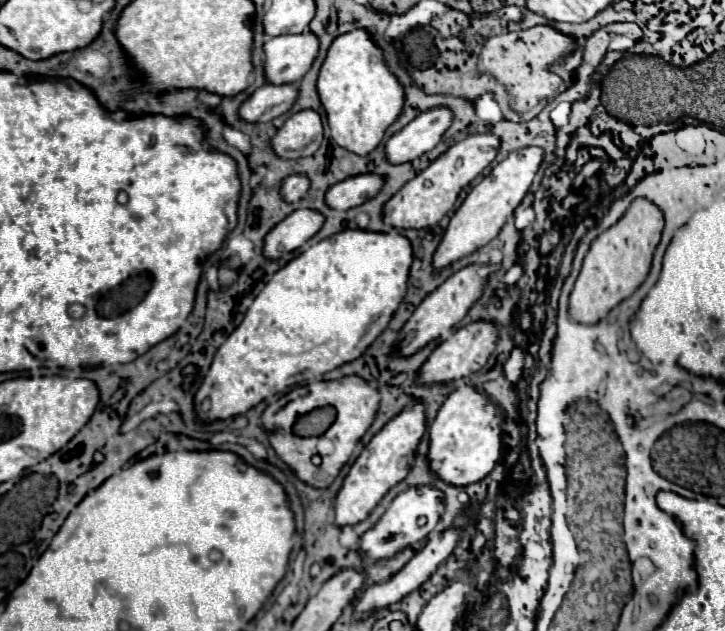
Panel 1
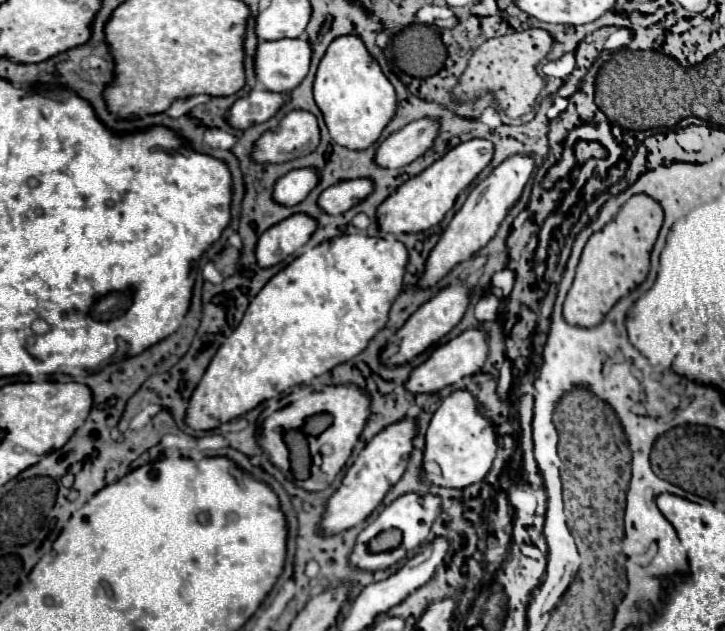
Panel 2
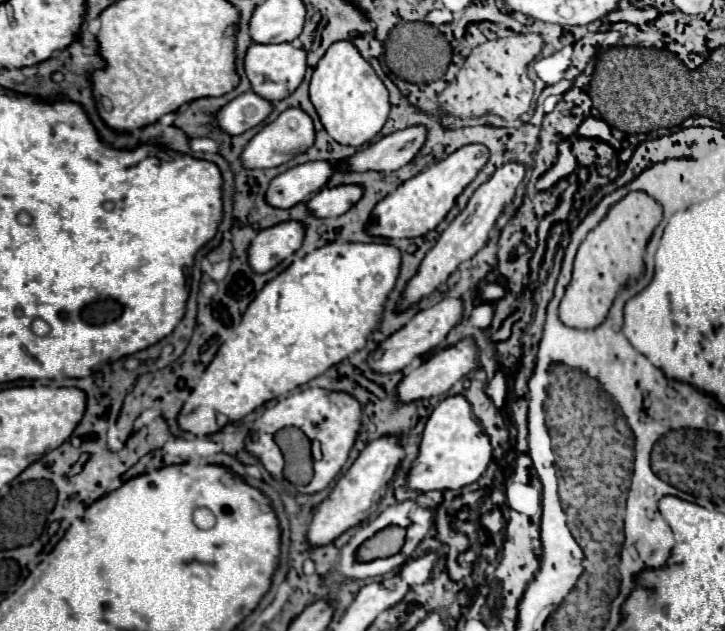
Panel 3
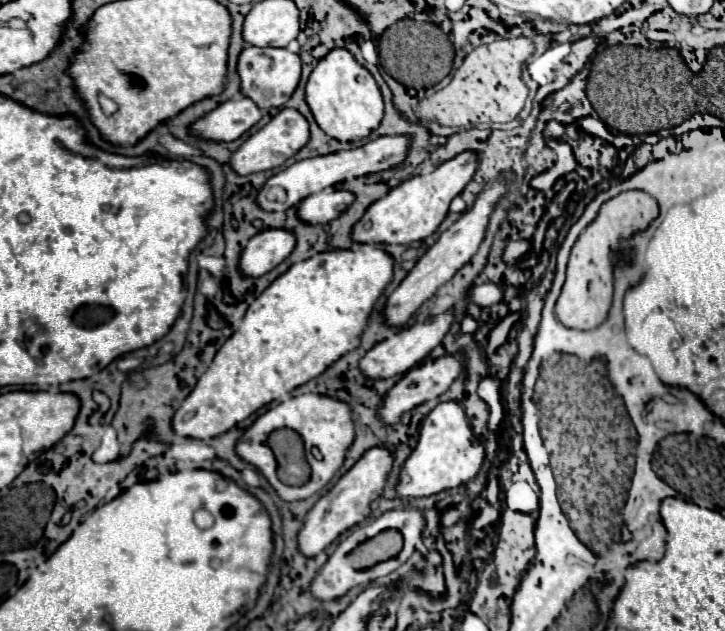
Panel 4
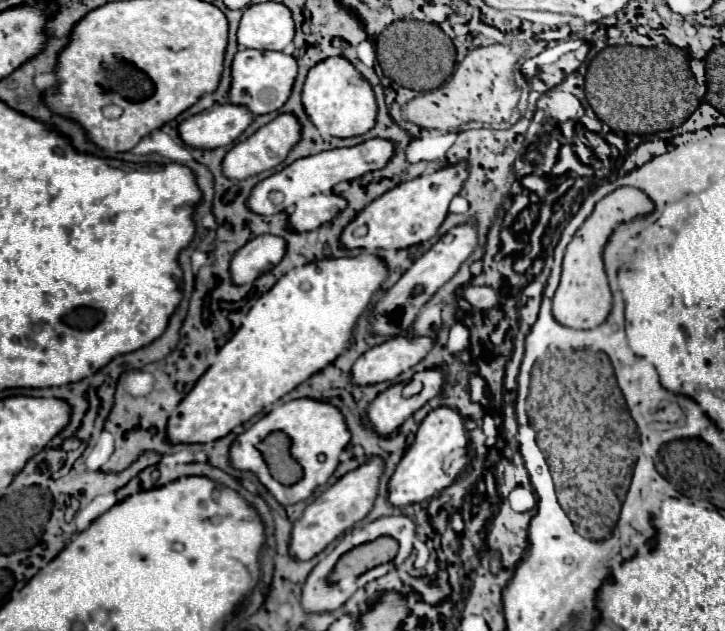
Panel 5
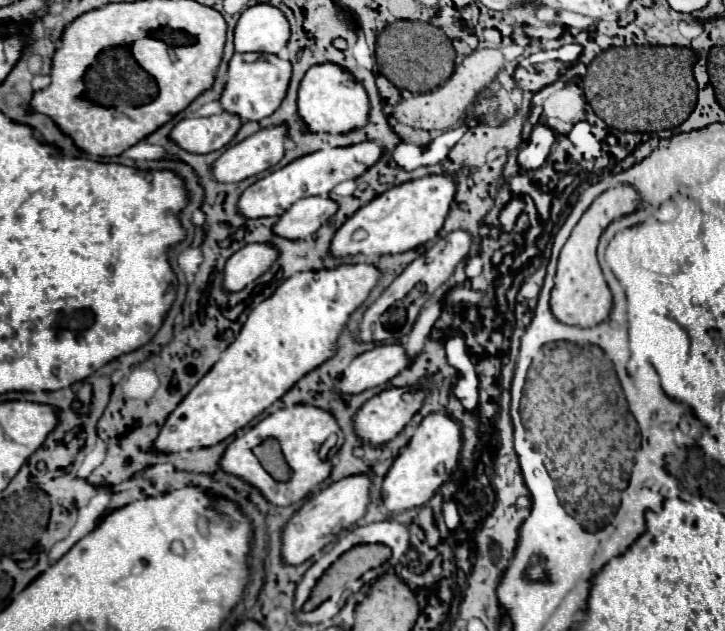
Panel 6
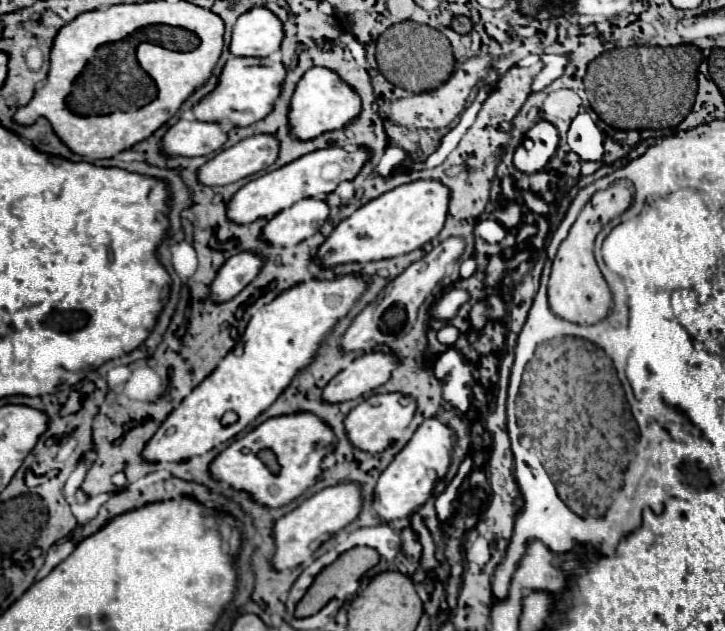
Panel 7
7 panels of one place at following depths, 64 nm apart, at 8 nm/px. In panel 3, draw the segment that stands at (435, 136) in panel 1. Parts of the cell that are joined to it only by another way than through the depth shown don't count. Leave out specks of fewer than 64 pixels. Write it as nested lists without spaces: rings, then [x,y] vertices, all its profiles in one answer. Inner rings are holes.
[[[410,126],[400,132],[392,132],[372,144],[370,148],[358,152],[348,160],[352,170],[376,170],[394,172],[410,164],[426,144],[426,126]]]

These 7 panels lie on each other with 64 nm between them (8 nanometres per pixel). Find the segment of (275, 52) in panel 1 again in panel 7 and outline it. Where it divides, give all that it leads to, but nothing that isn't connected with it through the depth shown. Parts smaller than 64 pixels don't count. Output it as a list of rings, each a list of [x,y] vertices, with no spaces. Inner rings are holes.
[[[232,56],[220,74],[216,90],[194,106],[194,116],[204,122],[218,122],[232,126],[254,124],[272,112],[274,102],[280,96],[284,78],[286,68],[282,62],[274,62],[270,58]]]

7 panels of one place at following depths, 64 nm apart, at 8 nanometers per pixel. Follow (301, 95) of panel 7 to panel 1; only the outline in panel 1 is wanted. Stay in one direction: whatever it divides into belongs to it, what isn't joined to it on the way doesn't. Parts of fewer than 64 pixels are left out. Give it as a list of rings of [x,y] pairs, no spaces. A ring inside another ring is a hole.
[[[354,28],[352,32],[340,34],[320,68],[318,94],[328,112],[328,126],[332,138],[338,146],[358,154],[368,156],[384,138],[390,124],[398,120],[404,108],[404,86],[388,70],[384,52],[374,44],[372,34],[364,28]]]

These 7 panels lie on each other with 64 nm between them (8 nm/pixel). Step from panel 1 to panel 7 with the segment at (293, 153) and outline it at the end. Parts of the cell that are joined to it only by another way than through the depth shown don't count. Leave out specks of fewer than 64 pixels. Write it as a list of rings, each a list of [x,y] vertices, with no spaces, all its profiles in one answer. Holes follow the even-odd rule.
[[[256,134],[256,136],[250,136],[246,140],[240,140],[232,148],[226,148],[220,154],[216,154],[212,160],[208,160],[200,168],[198,176],[200,176],[202,184],[206,184],[206,186],[232,184],[232,182],[238,182],[242,178],[248,178],[248,176],[252,176],[256,172],[262,172],[268,166],[272,166],[276,162],[276,158],[278,158],[278,152],[280,152],[280,142],[276,140],[276,136],[272,136],[272,134]]]

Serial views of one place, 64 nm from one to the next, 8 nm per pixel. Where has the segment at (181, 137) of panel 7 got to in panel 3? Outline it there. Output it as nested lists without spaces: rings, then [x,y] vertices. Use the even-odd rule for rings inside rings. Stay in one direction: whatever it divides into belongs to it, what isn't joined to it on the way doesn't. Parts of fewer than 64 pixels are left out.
[[[244,92],[232,102],[228,102],[216,116],[220,128],[230,136],[242,134],[248,128],[264,122],[268,114],[274,110],[274,102],[258,96],[256,92]]]

